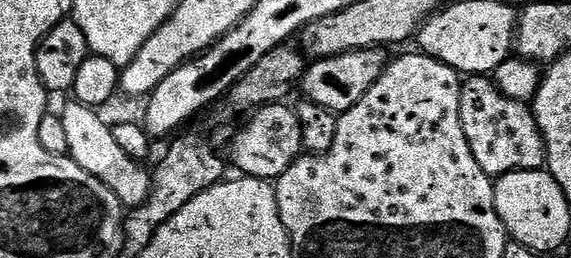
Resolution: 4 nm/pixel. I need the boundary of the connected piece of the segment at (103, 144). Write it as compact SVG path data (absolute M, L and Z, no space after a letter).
M69 102L64 112L59 113L62 127L66 130L68 155L74 162L78 162L78 166L82 166L82 170L86 170L86 174L98 178L102 186L109 188L114 198L118 198L125 209L134 209L146 202L152 189L152 177L141 161L130 158L130 154L126 154L126 150L122 150L118 142L114 142L109 121L104 121L100 115L97 109L75 102Z

